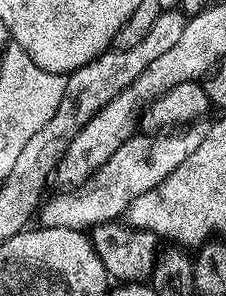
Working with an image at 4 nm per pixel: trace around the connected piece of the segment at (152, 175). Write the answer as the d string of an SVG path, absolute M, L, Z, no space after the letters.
M185 127L177 131L180 132L178 134L162 132L159 136L142 132L133 133L130 139L122 143L118 150L114 150L114 154L86 182L60 191L62 193L41 205L38 212L41 227L83 231L119 219L127 211L133 198L156 189L182 162L190 158L198 147L202 146L205 131L194 132L191 128L193 127Z

